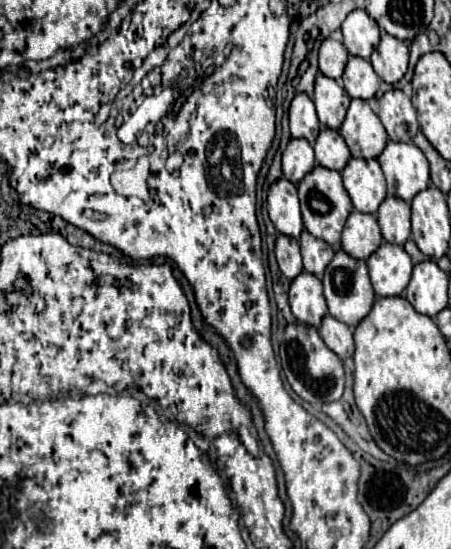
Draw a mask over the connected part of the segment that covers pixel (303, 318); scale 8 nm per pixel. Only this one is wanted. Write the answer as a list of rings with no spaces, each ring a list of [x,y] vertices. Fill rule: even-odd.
[[[304,272],[296,276],[290,284],[290,308],[300,324],[320,328],[322,318],[328,314],[320,278]]]

